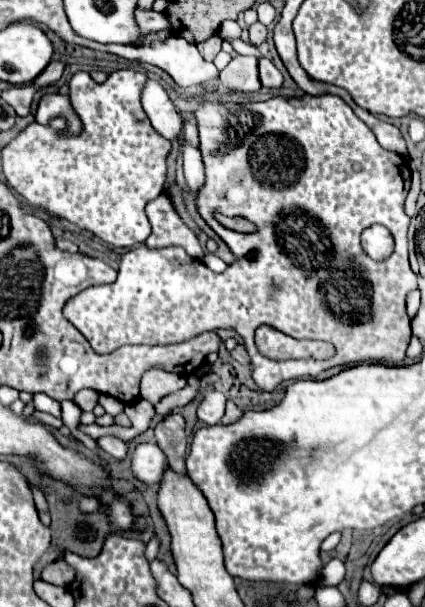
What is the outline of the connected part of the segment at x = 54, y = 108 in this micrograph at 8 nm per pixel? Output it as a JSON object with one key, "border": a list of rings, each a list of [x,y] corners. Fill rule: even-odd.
{"border":[[[44,94],[40,100],[40,106],[38,106],[38,112],[36,112],[36,120],[40,124],[48,124],[50,120],[54,120],[58,116],[66,119],[68,135],[76,135],[81,131],[82,123],[70,104],[70,98],[62,96],[62,94]]]}

